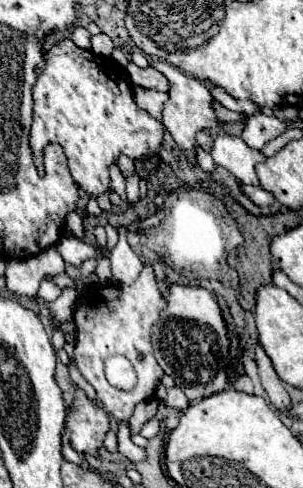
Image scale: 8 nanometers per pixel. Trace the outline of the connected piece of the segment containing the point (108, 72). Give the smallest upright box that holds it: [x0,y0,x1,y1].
[31,39,163,197]

